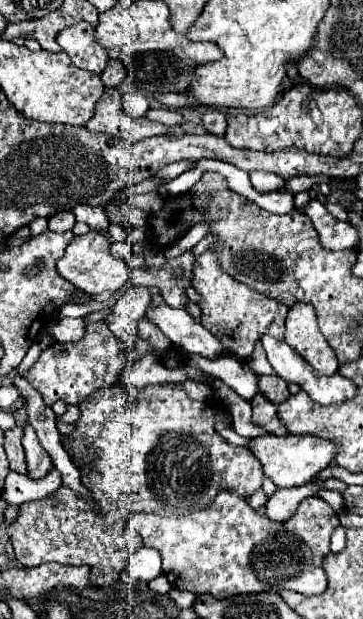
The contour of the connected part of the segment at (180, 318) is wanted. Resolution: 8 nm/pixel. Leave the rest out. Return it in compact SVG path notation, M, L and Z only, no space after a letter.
M166 304L156 306L148 312L148 318L180 348L190 354L200 354L208 360L216 360L222 356L222 342L212 336L202 324L194 322L194 318L180 308L170 308Z

